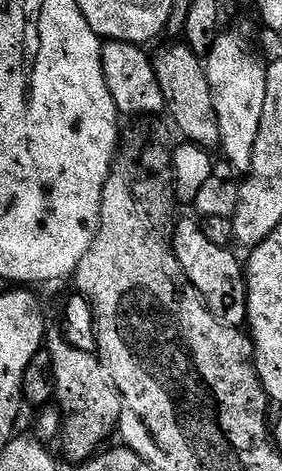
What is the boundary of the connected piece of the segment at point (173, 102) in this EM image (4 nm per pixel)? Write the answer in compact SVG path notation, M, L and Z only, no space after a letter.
M174 41L171 47L162 47L153 52L156 81L164 93L166 111L174 118L181 137L205 149L217 148L220 144L220 121L216 117L216 105L212 105L212 89L208 85L203 60L185 42Z

